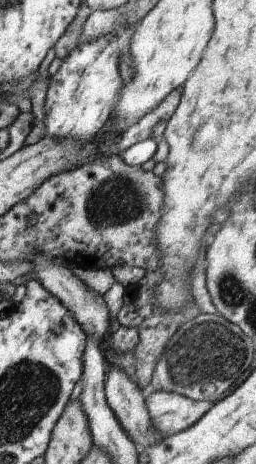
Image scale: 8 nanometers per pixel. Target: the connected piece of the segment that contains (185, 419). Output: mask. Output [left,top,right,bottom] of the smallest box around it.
[146,393,212,438]

